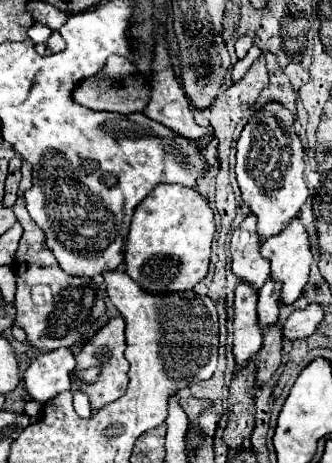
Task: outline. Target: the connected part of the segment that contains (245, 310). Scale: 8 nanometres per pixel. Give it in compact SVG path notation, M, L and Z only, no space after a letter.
M243 280L235 286L233 328L235 328L233 354L235 354L237 366L243 366L257 354L257 350L261 348L261 342L263 342L261 326L257 320L257 290Z

